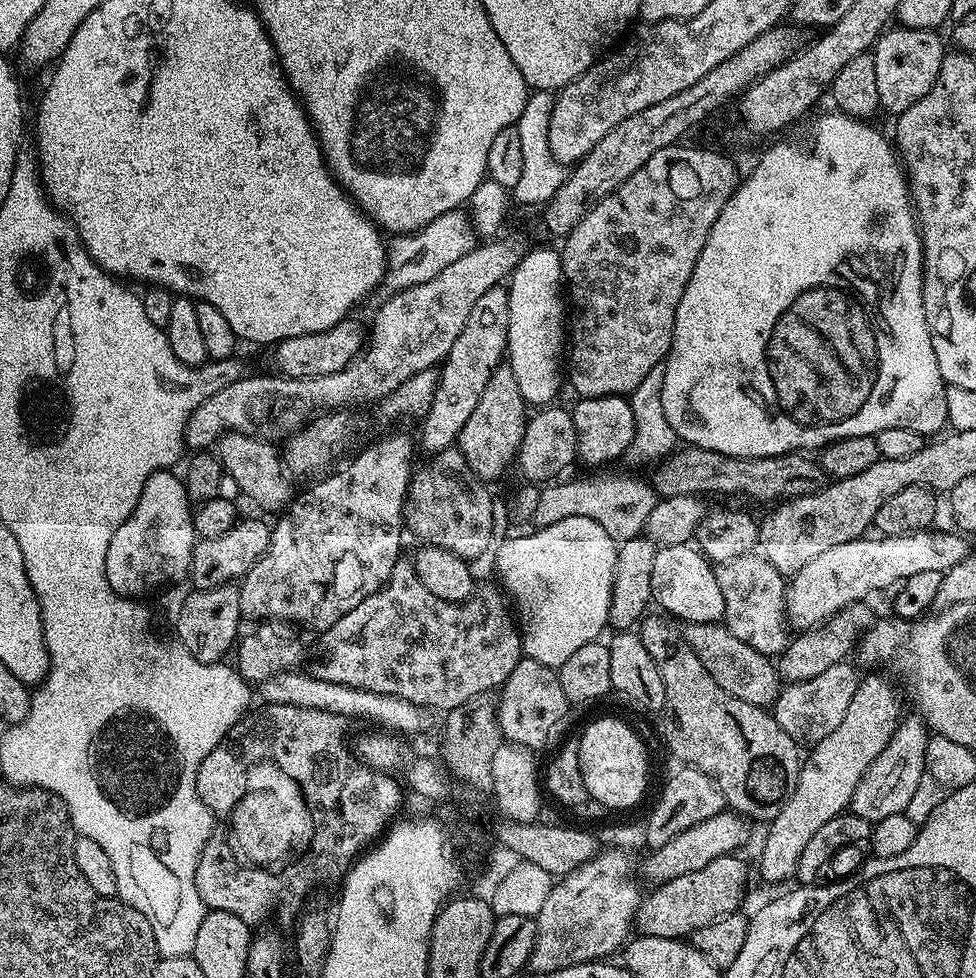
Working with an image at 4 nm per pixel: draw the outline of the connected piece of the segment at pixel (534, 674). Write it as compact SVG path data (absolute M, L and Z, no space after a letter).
M521 658L518 666L506 678L499 689L496 701L496 720L500 723L501 737L509 744L519 744L521 748L541 750L552 740L556 727L570 711L566 694L562 694L562 682L557 669L542 666L542 662L534 662Z

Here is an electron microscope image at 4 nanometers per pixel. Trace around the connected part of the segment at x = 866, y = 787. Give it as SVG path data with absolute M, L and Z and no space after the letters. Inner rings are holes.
M918 714L905 715L896 725L896 732L890 738L886 750L874 758L874 762L862 774L858 786L852 795L850 810L858 818L870 821L890 818L890 814L906 812L910 798L921 781L923 763L926 762L926 748L930 737L930 729Z

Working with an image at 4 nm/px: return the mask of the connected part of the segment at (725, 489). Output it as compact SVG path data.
M680 446L663 462L657 463L650 475L650 483L657 497L700 496L713 492L716 496L749 496L752 500L785 502L794 496L819 492L825 487L826 477L819 463L808 454L787 452L781 456L742 458L718 454L714 450Z

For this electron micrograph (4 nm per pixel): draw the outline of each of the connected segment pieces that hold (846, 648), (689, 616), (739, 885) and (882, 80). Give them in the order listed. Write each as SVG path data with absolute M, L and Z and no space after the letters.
M865 601L844 607L838 614L832 616L826 623L816 628L809 628L797 633L789 641L787 650L777 659L777 671L781 679L787 683L806 681L816 678L831 666L843 663L850 650L857 647L859 638L871 628L876 621L876 614Z
M691 543L657 547L652 598L665 608L661 609L669 617L684 624L719 624L724 618L722 589L718 586L715 567L699 547Z
M736 854L714 858L710 866L702 866L702 870L694 870L694 874L682 874L682 878L670 878L670 882L655 885L652 893L640 901L635 931L641 936L678 940L691 937L702 926L710 926L710 922L726 914L741 911L740 903L748 888L748 868L740 858Z
M903 26L889 27L874 45L872 57L876 67L878 98L881 109L892 118L898 117L918 98L926 98L938 78L938 70L944 61L946 45L933 30L914 30Z

